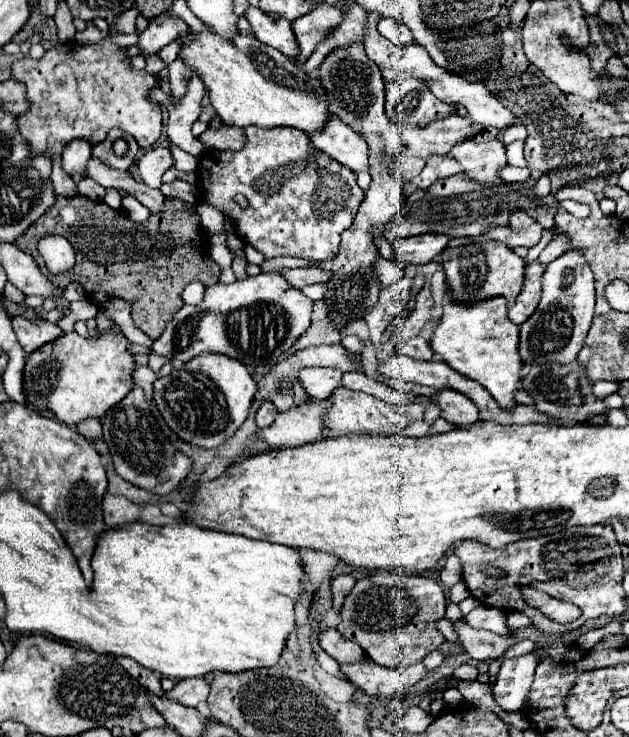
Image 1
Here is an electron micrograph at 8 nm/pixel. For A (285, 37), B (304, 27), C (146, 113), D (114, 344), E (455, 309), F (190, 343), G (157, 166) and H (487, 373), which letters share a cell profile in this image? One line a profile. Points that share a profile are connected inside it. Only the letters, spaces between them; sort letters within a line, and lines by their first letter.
A
B
C
D
E H
F
G

